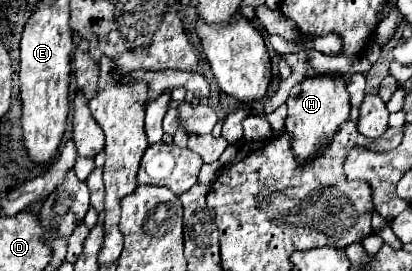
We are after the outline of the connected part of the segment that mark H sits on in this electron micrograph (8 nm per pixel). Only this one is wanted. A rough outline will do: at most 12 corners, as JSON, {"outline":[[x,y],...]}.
{"outline":[[309,76],[291,88],[285,130],[309,162],[349,120],[347,82]]}

